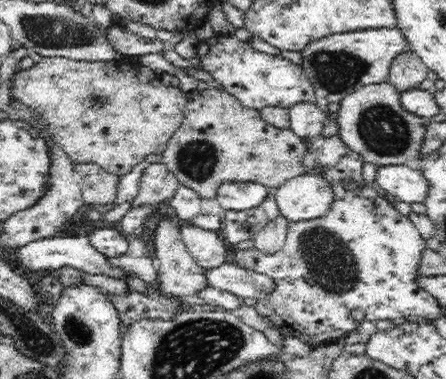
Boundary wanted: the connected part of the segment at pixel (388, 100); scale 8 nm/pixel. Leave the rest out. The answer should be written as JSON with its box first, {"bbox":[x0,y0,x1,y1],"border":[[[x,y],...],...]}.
{"bbox":[335,83,430,165],"border":[[[390,83],[368,85],[347,94],[338,103],[335,125],[347,148],[361,159],[375,165],[405,164],[417,158],[421,136],[425,134],[430,119],[419,118],[401,109],[400,90]]]}

